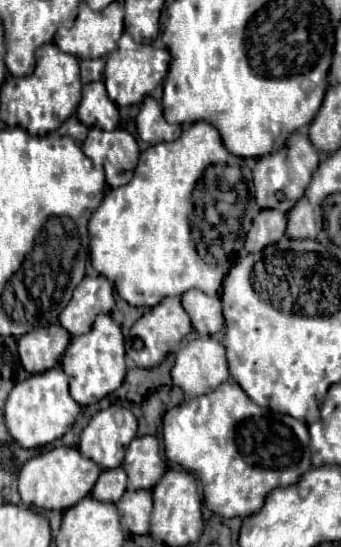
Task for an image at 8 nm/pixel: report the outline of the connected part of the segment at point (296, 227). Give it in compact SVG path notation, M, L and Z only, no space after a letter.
M301 198L291 210L289 210L289 222L287 222L287 236L289 238L315 238L317 226L313 218L313 208L309 206L307 198Z

